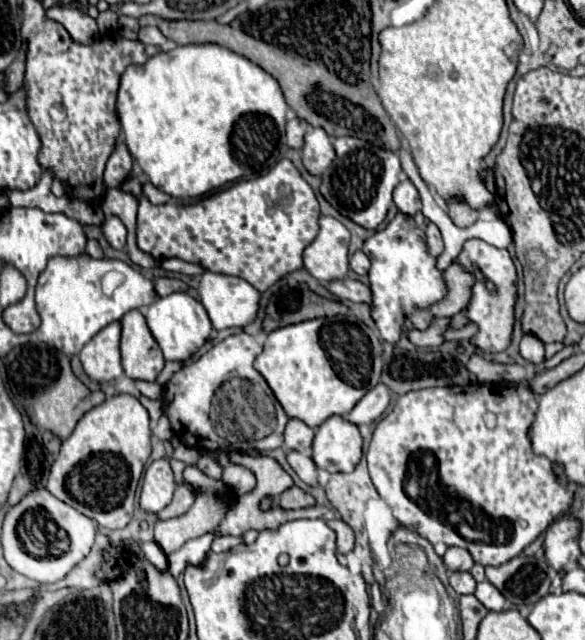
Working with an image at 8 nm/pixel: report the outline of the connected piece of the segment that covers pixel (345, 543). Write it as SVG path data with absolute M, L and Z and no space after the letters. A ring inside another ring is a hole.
M328 520L328 526L336 532L336 550L340 554L348 554L352 551L355 545L355 534L342 520Z

